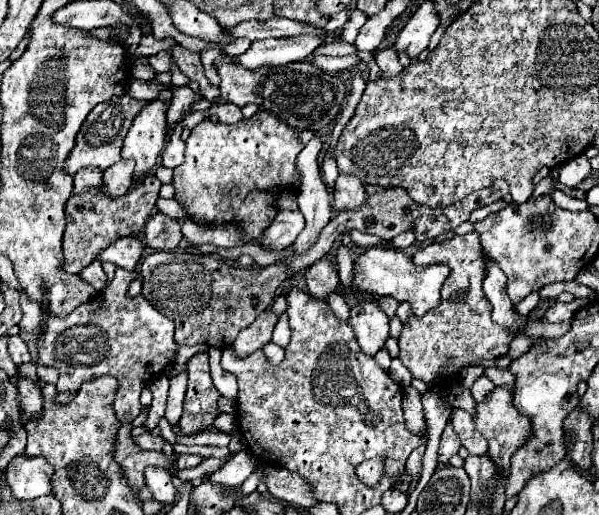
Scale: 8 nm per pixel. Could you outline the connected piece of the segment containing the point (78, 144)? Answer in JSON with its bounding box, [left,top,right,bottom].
[65,95,147,175]

